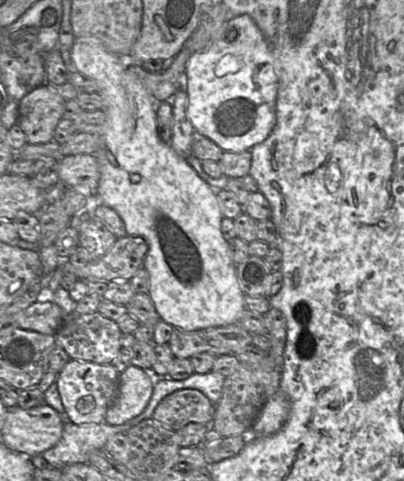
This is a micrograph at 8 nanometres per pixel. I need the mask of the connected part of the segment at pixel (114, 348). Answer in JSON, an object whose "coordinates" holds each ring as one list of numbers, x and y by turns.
{"coordinates":[[101,313,71,314,65,316,64,323,55,336,56,345,62,347,71,359,88,361,102,365,113,365,122,346,122,332,117,322]]}

